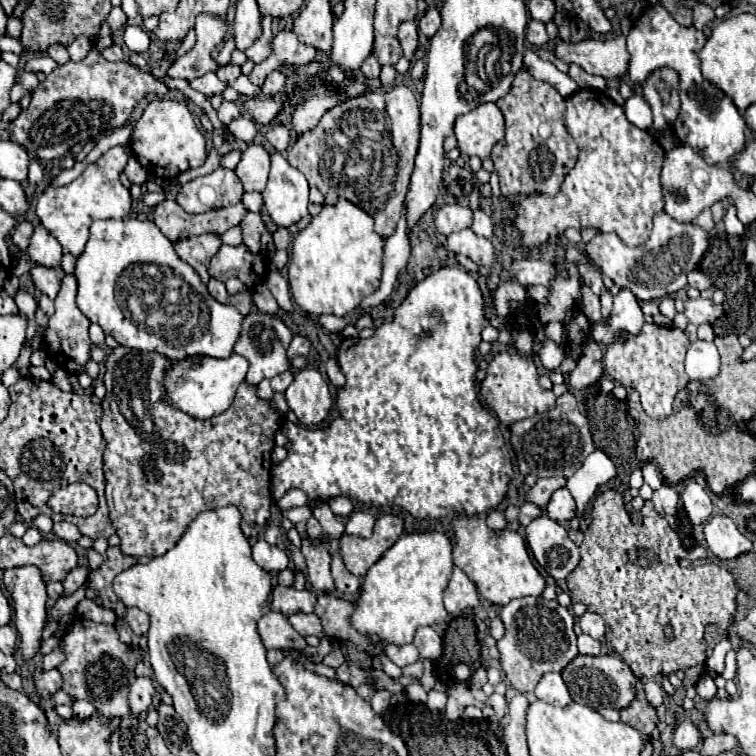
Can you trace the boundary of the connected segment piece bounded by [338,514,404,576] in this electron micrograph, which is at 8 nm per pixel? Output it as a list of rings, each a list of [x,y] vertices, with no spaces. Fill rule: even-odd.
[[[382,516],[376,520],[374,532],[370,538],[358,538],[344,534],[338,544],[338,552],[344,560],[344,566],[354,576],[364,576],[376,560],[400,538],[404,532],[404,522],[398,516]]]

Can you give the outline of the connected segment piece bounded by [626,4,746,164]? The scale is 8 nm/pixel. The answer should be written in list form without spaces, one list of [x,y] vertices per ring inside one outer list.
[[[662,4],[650,6],[632,26],[628,34],[628,52],[632,56],[628,78],[636,94],[642,92],[642,82],[660,68],[672,68],[680,78],[680,112],[672,124],[672,132],[682,144],[696,150],[708,164],[720,164],[732,160],[746,142],[744,116],[734,106],[732,98],[726,96],[718,86],[708,82],[700,72],[698,52],[706,44],[704,32],[696,28],[680,26]]]

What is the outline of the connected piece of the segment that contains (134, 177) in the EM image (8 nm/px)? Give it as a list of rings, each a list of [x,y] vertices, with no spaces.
[[[136,158],[128,160],[124,174],[130,178],[130,182],[136,182],[136,184],[144,184],[148,180],[148,172],[144,172],[144,168],[140,166],[140,162]]]

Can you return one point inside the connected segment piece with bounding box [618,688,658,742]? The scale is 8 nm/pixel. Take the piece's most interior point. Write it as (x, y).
(641, 715)

